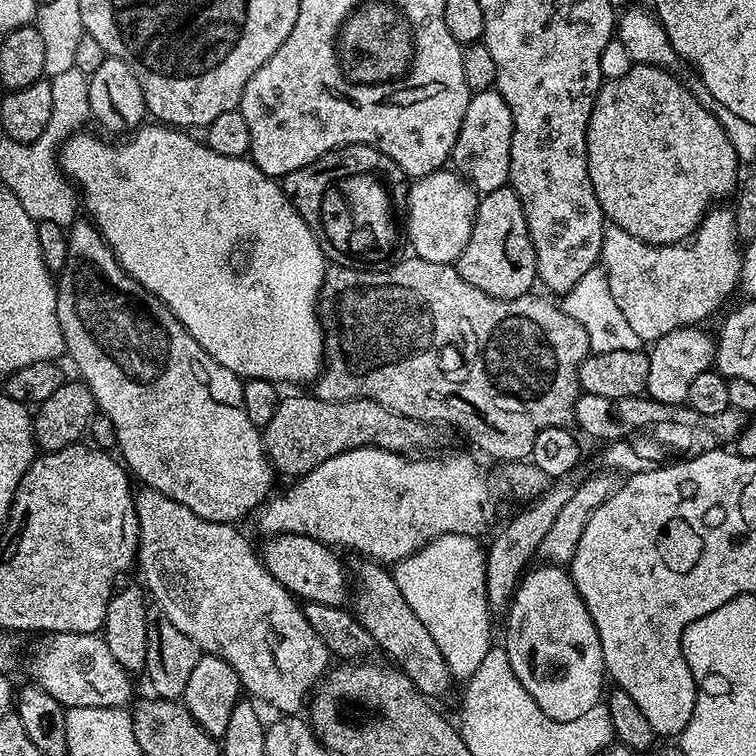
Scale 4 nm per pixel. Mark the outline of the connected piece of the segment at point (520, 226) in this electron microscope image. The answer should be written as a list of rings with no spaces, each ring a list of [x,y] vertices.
[[[505,186],[493,192],[483,193],[476,206],[476,221],[472,227],[470,242],[454,261],[454,267],[463,280],[495,300],[513,300],[527,296],[537,283],[536,255],[530,242],[528,227],[520,199],[511,187]]]

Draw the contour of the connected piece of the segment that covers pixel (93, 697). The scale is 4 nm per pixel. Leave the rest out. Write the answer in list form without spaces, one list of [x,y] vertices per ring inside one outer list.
[[[53,632],[41,640],[44,641],[33,650],[32,657],[28,660],[31,683],[50,694],[50,698],[64,705],[65,709],[78,706],[124,708],[133,699],[129,673],[114,662],[114,656],[110,654],[103,635]]]

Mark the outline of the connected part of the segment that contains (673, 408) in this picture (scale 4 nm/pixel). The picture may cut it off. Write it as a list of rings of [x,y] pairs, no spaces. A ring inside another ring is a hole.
[[[638,395],[631,396],[630,398],[622,399],[618,401],[618,412],[622,422],[629,428],[640,428],[636,430],[642,430],[644,426],[650,426],[654,428],[652,430],[654,438],[659,445],[664,445],[672,452],[680,452],[676,454],[683,454],[689,456],[701,456],[703,453],[719,451],[728,445],[731,445],[738,433],[742,431],[746,426],[745,415],[737,410],[737,408],[729,406],[717,414],[702,414],[701,411],[696,411],[687,405],[670,405],[660,403],[656,400],[651,400],[648,396]]]

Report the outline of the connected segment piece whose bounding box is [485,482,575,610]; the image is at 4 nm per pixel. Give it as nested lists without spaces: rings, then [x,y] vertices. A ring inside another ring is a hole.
[[[568,482],[560,484],[548,492],[543,491],[542,495],[530,508],[522,514],[517,513],[492,539],[492,544],[486,550],[485,560],[487,562],[487,598],[491,609],[505,609],[518,586],[522,568],[526,561],[535,552],[538,544],[547,539],[555,518],[562,507],[573,497],[575,487]],[[546,492],[546,493],[545,493]],[[520,514],[520,515],[519,515]],[[522,570],[522,571],[521,571]]]

